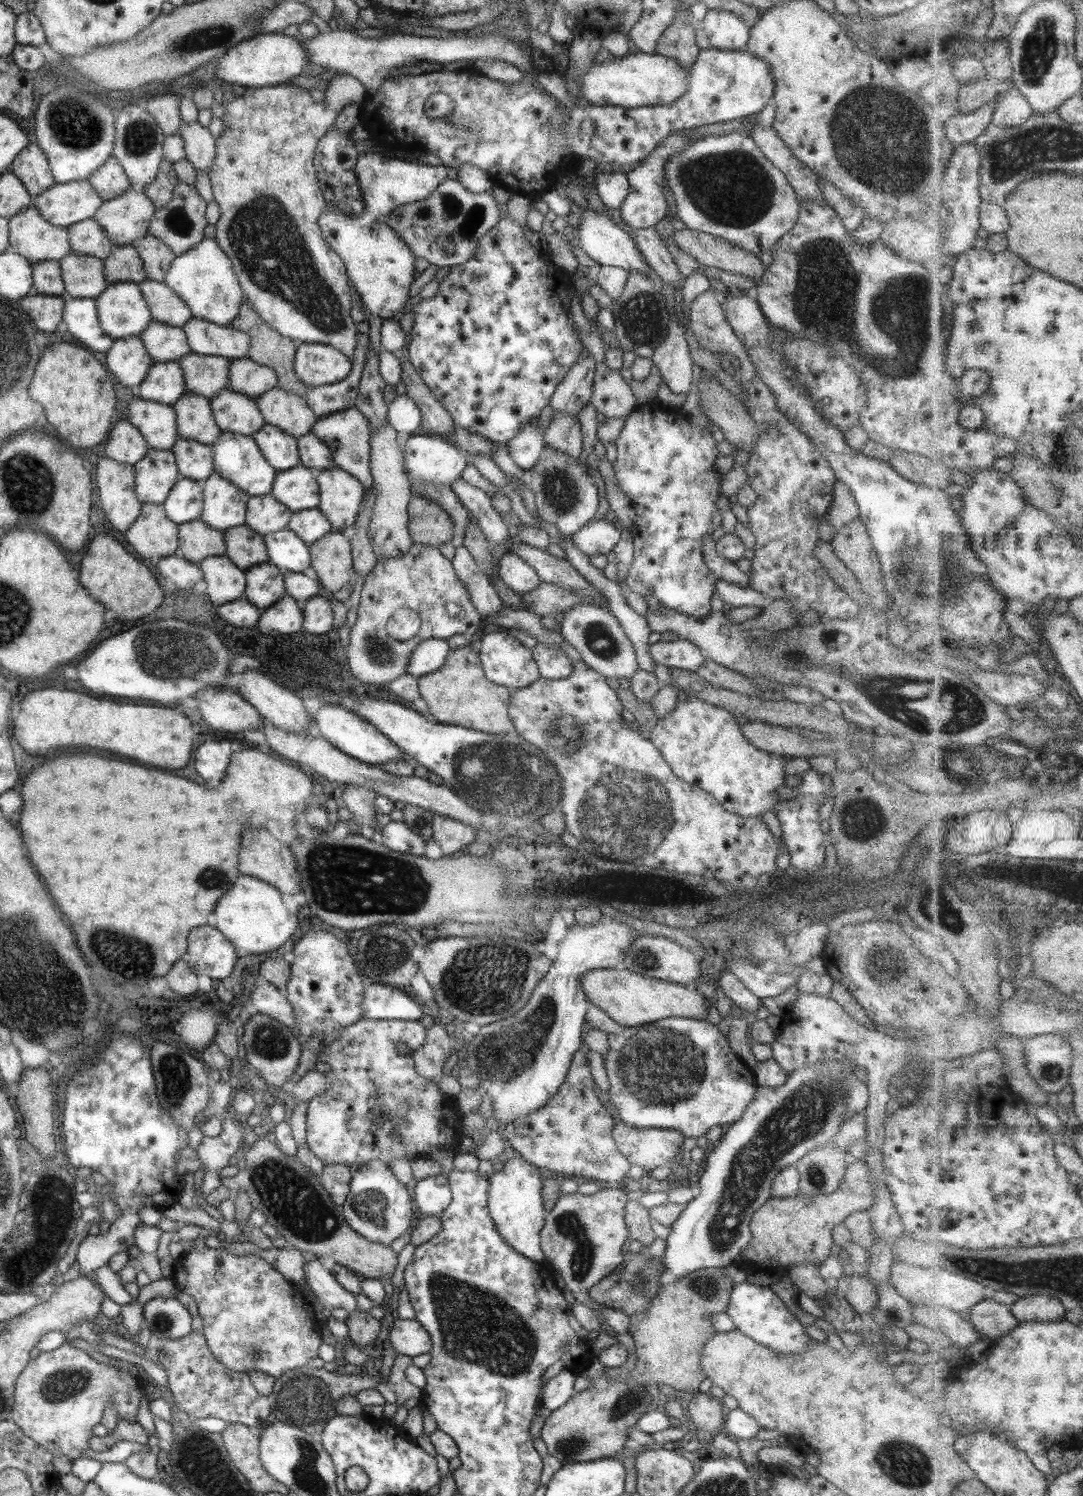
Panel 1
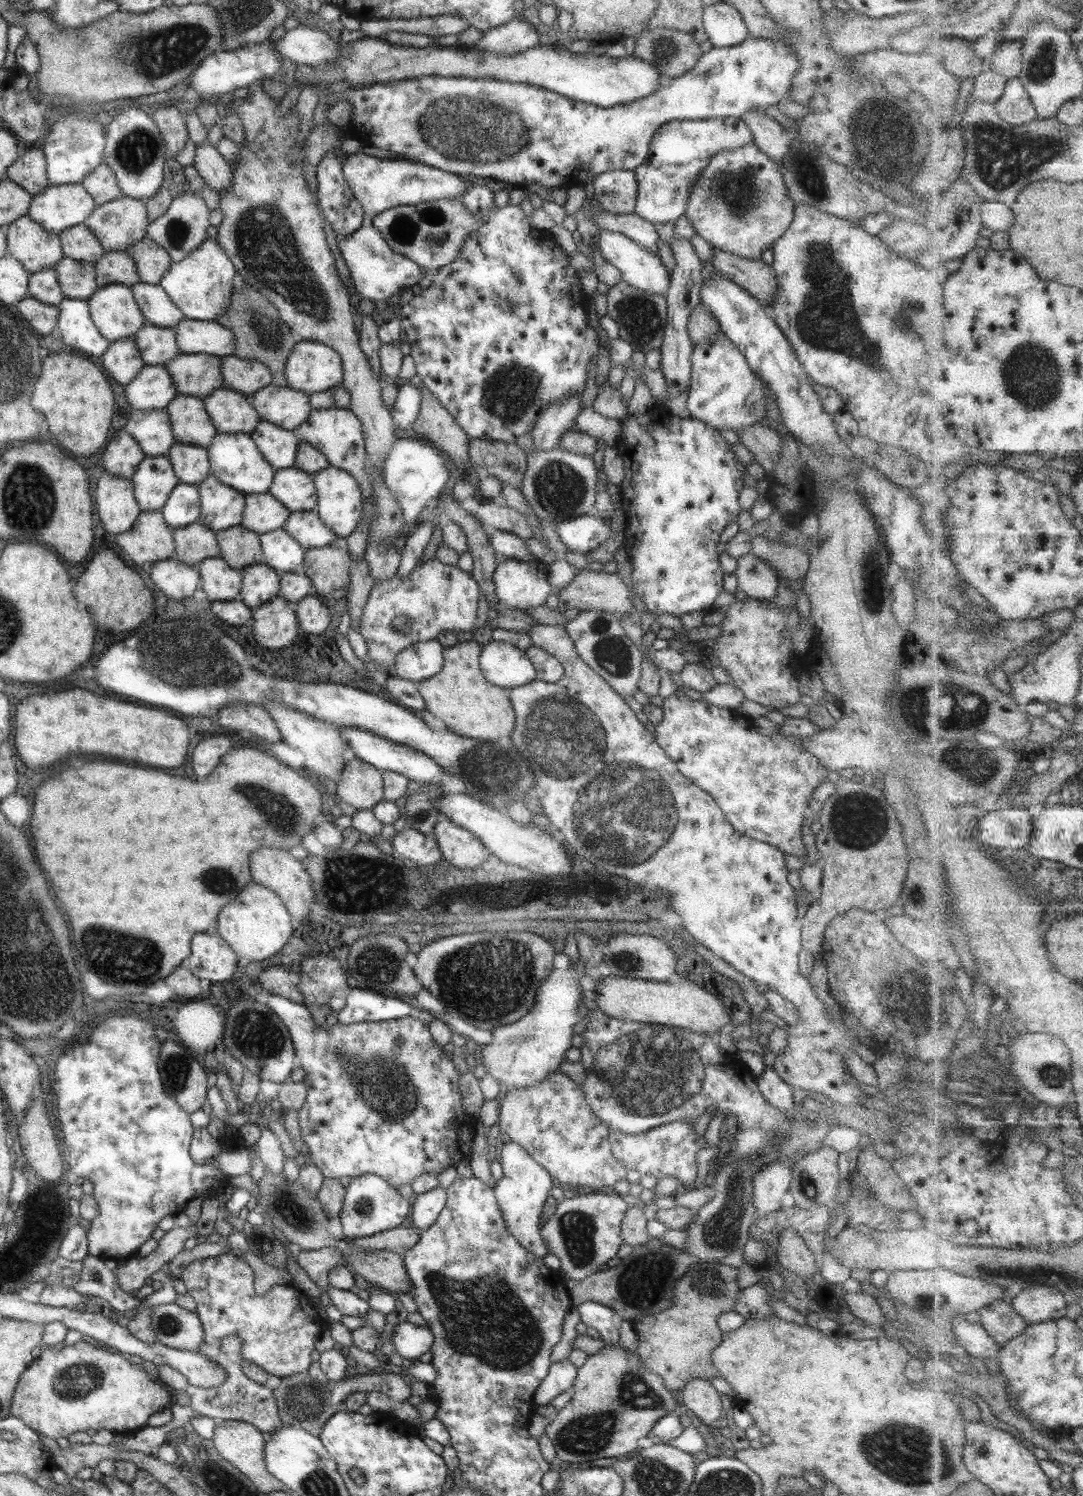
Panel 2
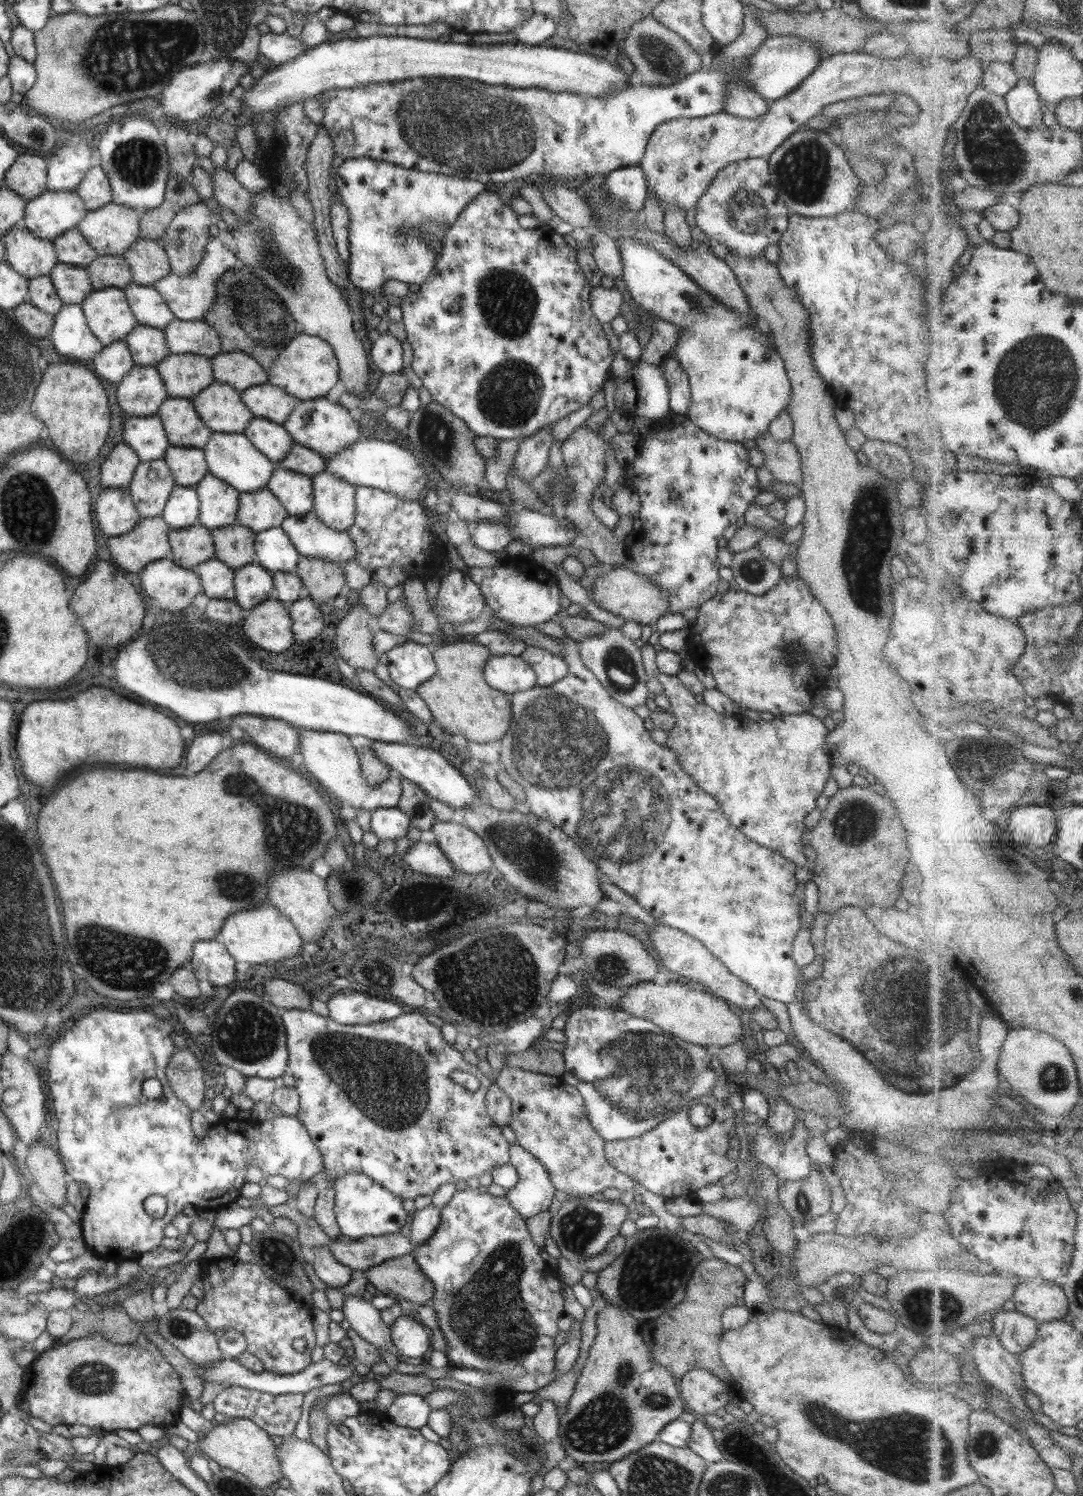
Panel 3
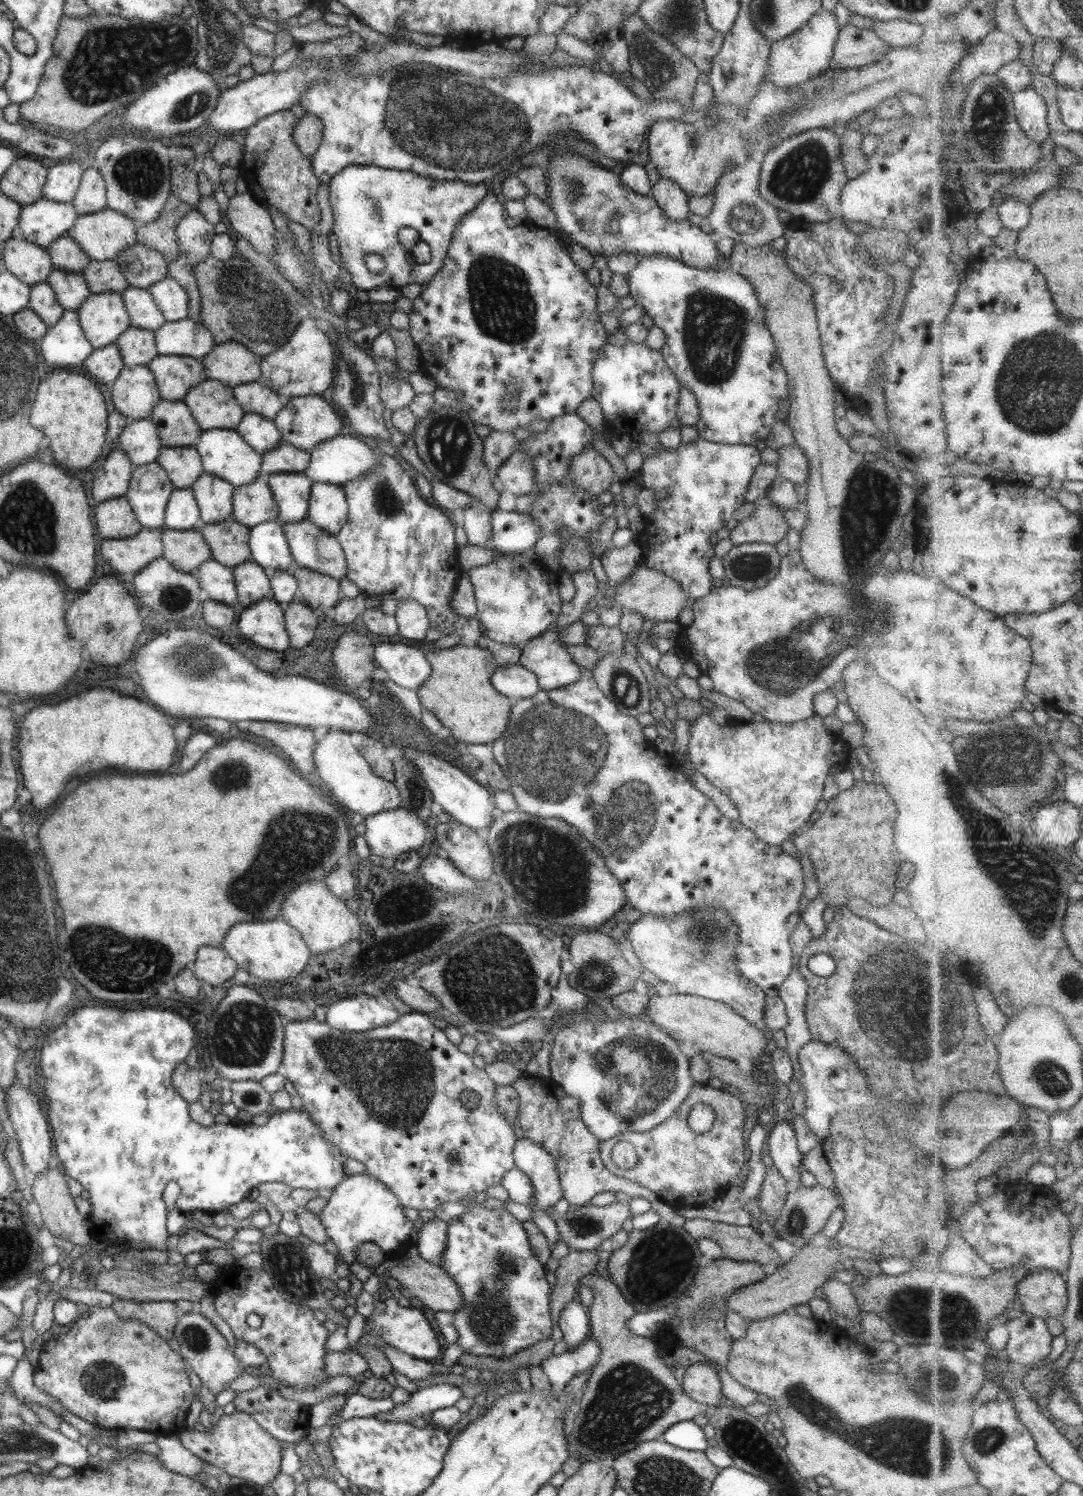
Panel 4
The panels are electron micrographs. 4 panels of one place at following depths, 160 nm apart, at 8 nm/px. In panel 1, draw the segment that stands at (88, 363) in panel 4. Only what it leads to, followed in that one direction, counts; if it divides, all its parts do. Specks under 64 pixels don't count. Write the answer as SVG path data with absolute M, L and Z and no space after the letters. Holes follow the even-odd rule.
M138 336L115 339L105 352L108 372L127 388L137 388L153 363Z

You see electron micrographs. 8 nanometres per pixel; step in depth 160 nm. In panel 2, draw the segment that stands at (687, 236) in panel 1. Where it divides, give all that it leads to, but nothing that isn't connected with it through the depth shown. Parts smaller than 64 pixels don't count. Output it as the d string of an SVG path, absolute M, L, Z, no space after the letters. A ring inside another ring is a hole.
M712 247L711 264L733 284L746 290L755 300L761 300L763 306L770 306L770 300L776 289L775 273L772 265L760 259L746 259Z

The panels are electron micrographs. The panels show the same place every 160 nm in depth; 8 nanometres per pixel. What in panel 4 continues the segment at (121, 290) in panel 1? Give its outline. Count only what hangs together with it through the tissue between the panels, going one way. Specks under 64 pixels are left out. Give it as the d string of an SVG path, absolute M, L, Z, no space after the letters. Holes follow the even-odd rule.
M90 293L75 311L82 333L94 349L113 344L130 327L120 293Z

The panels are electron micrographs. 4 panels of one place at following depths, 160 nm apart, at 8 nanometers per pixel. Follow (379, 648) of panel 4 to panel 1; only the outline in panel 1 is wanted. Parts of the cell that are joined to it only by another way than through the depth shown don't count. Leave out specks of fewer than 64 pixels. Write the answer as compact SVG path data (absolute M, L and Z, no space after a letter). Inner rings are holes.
M428 638L422 640L410 654L406 674L420 677L443 666L450 648L446 640Z

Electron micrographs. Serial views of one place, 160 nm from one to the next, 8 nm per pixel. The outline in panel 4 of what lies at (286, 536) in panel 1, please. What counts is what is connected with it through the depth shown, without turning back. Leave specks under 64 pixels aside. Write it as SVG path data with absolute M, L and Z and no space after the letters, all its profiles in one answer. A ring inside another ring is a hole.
M267 521L252 526L247 542L250 561L267 572L290 571L294 565L278 521Z

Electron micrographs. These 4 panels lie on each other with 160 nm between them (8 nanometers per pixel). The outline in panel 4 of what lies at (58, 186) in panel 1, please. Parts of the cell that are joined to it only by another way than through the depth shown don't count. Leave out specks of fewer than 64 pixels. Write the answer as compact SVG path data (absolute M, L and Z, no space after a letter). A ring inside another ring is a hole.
M41 197L20 211L18 227L23 240L46 248L57 237L66 234L78 217L72 203L62 203Z

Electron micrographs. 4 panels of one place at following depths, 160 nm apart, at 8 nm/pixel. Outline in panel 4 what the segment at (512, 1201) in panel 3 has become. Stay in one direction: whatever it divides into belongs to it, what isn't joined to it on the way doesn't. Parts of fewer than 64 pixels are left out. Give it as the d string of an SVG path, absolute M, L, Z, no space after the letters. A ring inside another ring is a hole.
M525 1137L515 1141L512 1158L514 1167L527 1175L532 1184L532 1204L539 1211L553 1207L562 1197L555 1161L541 1146L535 1146Z

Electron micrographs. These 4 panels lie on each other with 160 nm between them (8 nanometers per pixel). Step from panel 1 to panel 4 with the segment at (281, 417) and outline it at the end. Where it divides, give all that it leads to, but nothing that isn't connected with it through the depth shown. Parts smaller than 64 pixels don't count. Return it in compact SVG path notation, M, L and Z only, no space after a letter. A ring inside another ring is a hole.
M260 380L232 388L233 398L244 413L255 413L272 421L284 400Z

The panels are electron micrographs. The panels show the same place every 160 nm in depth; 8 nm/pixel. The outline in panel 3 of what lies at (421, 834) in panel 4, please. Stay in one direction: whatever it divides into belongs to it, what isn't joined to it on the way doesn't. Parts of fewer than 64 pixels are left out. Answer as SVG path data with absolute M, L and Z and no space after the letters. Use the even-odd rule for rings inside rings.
M397 807L376 808L370 814L369 828L379 841L396 841L406 835L410 826L407 815Z

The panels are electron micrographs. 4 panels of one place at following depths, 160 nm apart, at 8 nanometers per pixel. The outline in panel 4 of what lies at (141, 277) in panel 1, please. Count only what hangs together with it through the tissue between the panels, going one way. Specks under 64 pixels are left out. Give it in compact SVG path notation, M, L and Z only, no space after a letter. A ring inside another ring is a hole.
M114 260L89 261L82 270L90 293L120 293L128 287L119 265Z

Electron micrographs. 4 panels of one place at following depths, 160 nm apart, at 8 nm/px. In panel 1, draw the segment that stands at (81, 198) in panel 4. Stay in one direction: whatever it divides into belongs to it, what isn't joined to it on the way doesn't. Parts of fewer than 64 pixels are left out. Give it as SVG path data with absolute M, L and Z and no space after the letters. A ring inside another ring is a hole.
M113 156L109 157L105 164L95 170L87 178L87 182L95 189L102 201L115 198L131 186L125 171L122 170L121 165Z

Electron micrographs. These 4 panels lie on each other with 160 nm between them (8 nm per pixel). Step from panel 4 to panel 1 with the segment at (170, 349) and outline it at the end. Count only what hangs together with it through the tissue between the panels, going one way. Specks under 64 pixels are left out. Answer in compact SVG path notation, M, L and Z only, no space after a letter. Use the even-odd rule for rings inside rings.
M191 318L182 326L182 329L190 352L193 354L206 357L223 357L230 360L248 356L248 350L250 349L249 336L239 330L234 330L231 326L217 326L212 322Z

